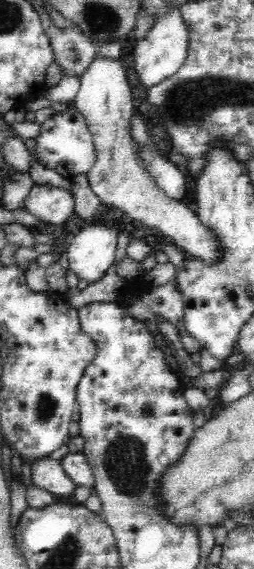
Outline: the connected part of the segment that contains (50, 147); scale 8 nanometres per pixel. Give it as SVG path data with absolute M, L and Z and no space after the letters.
M68 106L62 111L52 110L48 118L41 123L39 134L34 140L33 150L28 149L31 156L29 169L32 166L31 162L35 161L49 170L55 170L57 174L71 182L74 176L87 174L95 164L96 150L93 135L88 129L84 116L73 106Z

